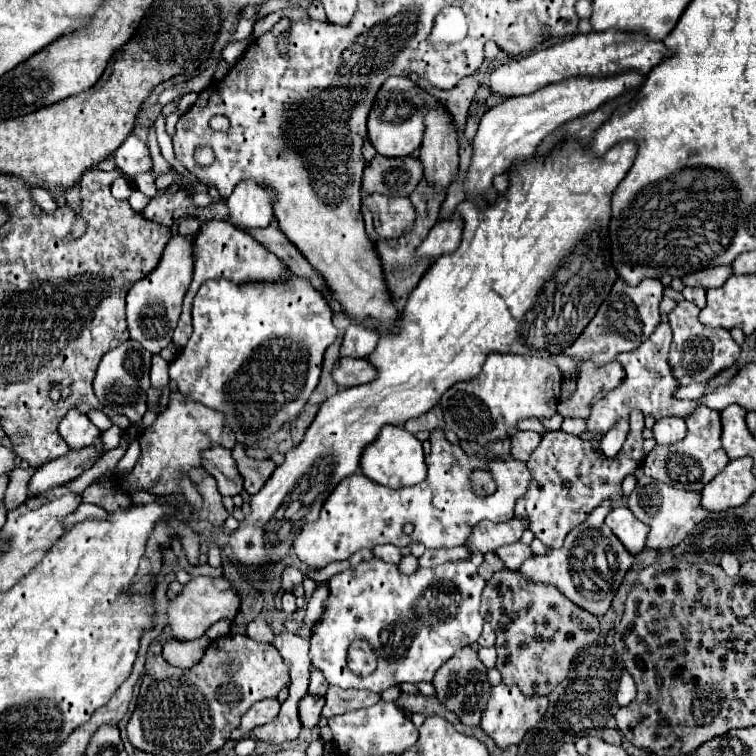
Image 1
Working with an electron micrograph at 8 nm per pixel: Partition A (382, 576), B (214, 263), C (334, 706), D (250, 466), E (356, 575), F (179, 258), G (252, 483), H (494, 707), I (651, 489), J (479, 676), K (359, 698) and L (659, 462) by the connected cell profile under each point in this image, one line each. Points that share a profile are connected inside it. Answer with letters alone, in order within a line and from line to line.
A E
B
C K
D G
F
H
I
J
L

